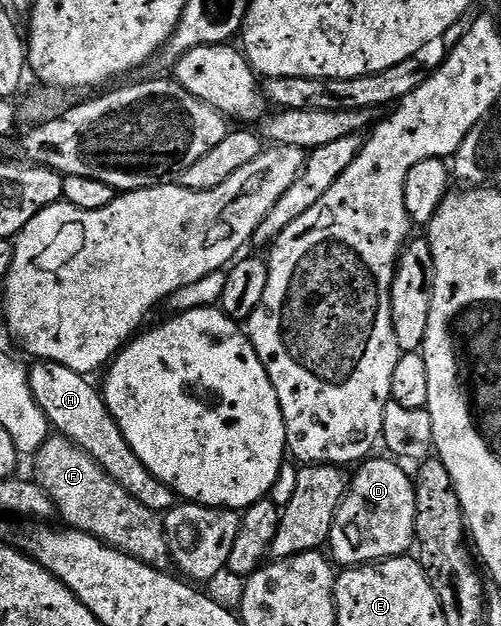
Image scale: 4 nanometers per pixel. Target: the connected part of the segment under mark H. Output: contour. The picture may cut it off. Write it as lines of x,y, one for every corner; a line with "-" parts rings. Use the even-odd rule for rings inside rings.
48,361
38,362
34,364
34,368
30,368
29,383
33,396
38,406
45,412
45,416
49,420
51,427
61,436
66,437
73,444
78,445
84,452
90,454
99,465
108,469
110,475
118,481
127,490
132,497
142,503
144,507
151,509
154,513
164,514
173,506
177,505
178,497
169,486
162,484
159,480
146,471
145,466
133,454
132,448
125,441
124,435
120,430
120,425
116,419
110,414
108,407
105,406
101,391
96,389
89,383
90,380
78,374
69,367
62,366
60,363
50,363

